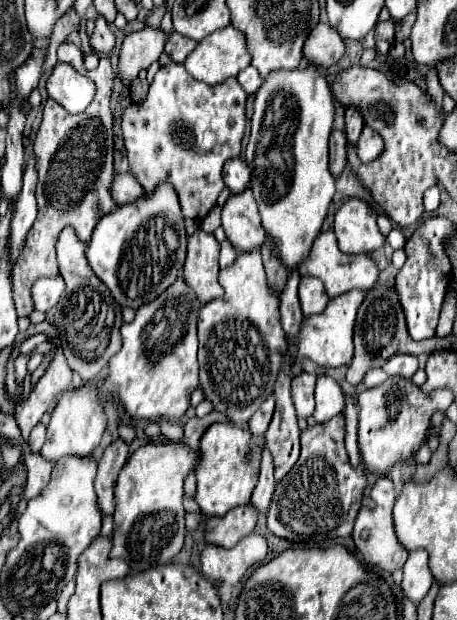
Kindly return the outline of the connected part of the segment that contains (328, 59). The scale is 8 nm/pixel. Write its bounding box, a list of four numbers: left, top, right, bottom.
[303,23,345,71]

